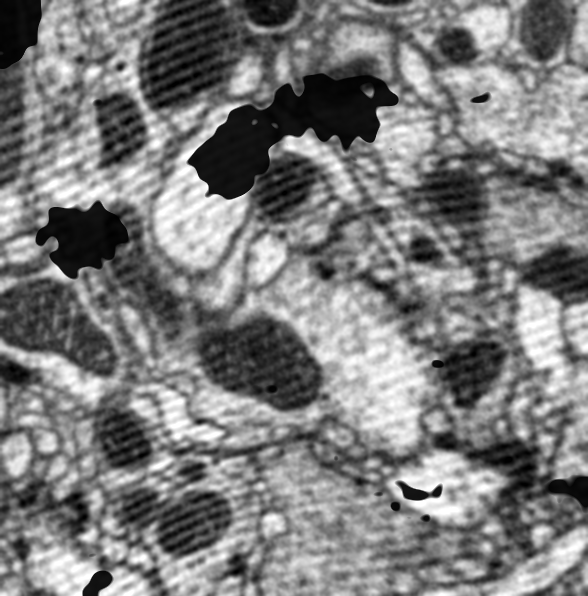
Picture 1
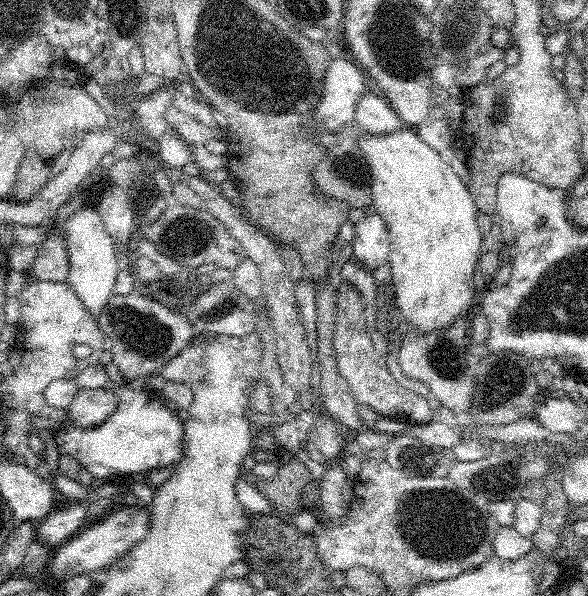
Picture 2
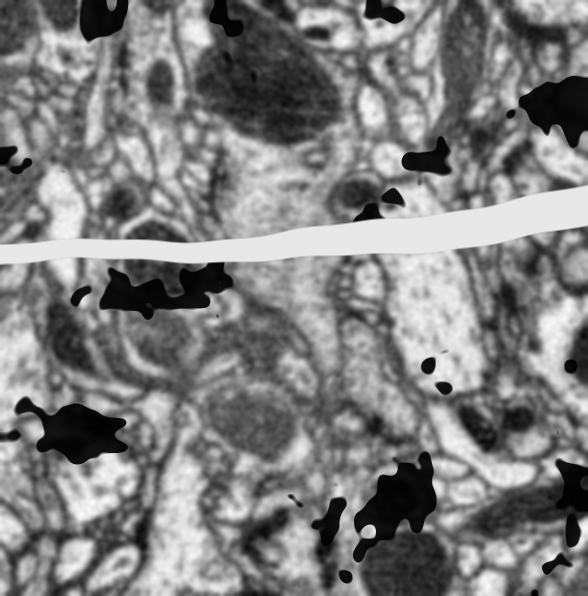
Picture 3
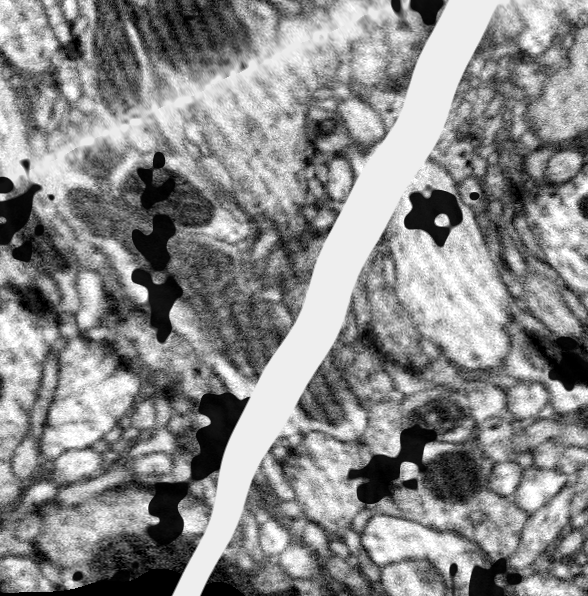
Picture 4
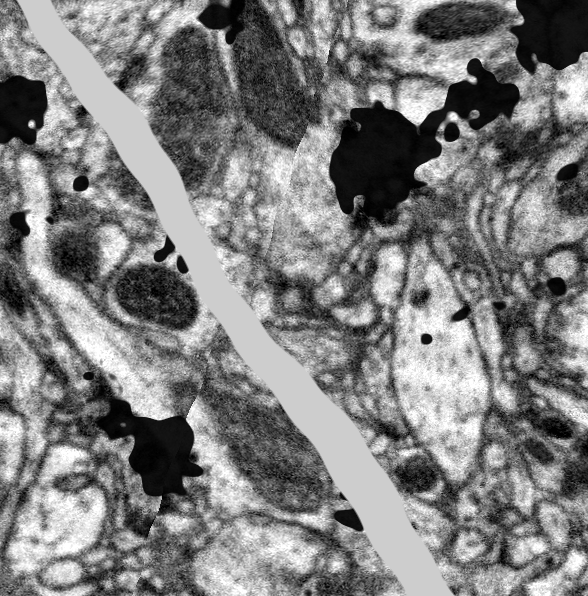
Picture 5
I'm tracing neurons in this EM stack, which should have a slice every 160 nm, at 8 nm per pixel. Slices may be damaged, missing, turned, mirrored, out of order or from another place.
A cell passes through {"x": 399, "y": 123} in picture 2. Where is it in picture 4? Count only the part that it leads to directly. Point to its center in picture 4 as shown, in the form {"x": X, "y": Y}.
{"x": 445, "y": 268}

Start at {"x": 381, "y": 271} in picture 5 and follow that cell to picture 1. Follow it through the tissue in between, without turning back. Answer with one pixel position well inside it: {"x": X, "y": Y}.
{"x": 265, "y": 259}

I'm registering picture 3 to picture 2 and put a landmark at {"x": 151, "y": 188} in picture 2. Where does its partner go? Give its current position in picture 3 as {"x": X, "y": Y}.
{"x": 139, "y": 197}

